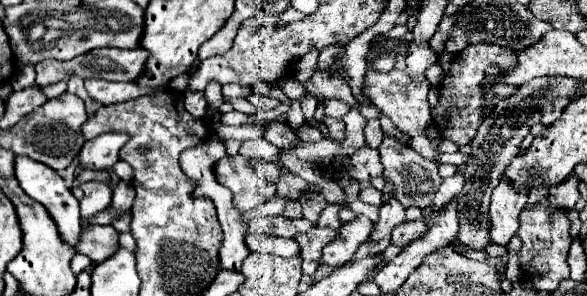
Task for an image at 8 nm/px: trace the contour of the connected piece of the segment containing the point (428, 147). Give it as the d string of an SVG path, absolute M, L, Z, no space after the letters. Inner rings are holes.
M374 37L374 39L370 41L370 51L368 51L368 57L366 57L368 71L366 71L362 95L364 95L366 99L370 99L386 117L390 117L390 121L392 121L400 131L404 131L408 137L412 137L410 147L412 147L416 153L420 153L420 155L424 155L424 157L436 161L440 139L428 139L428 137L424 135L424 127L426 127L428 121L432 119L432 115L430 115L430 105L428 105L430 81L428 81L428 79L414 81L414 79L406 73L408 45L410 45L410 43L400 41L400 39L382 39L382 37ZM390 53L396 55L396 65L394 65L392 71L382 73L382 71L370 69L370 65L374 65L382 55L390 55Z

